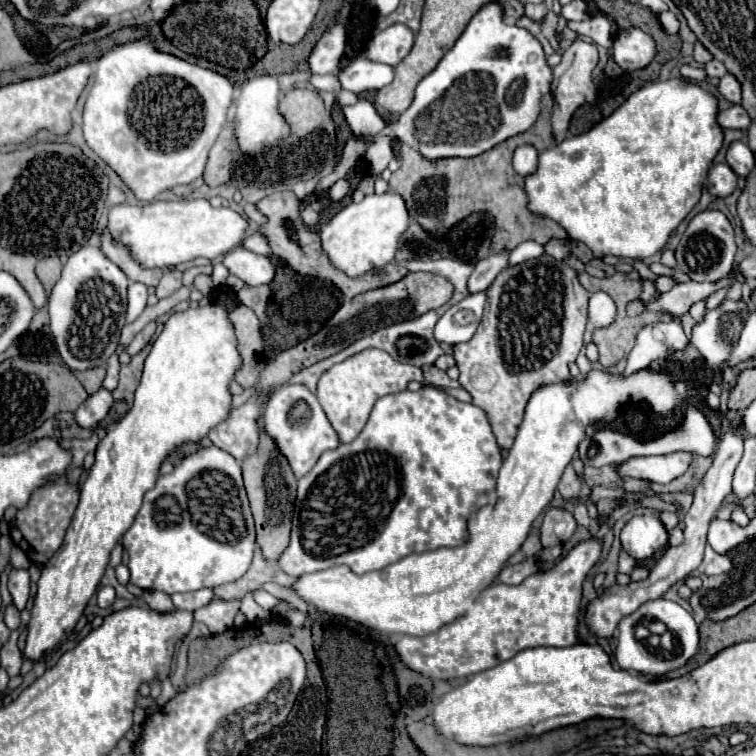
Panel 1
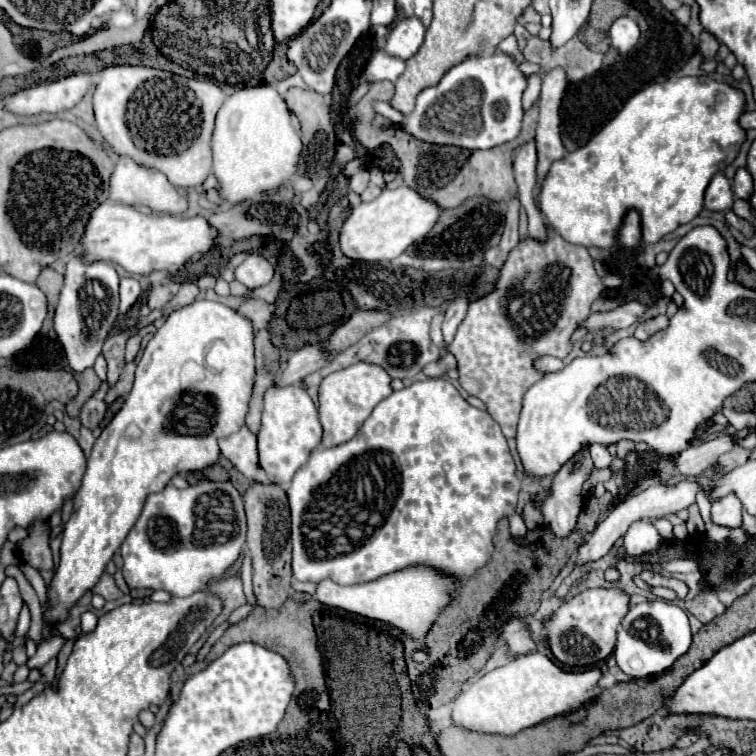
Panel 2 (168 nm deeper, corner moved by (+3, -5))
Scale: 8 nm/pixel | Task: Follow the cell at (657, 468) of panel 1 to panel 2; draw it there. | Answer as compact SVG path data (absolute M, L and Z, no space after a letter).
M718 436L708 442L692 444L684 454L676 458L676 466L680 468L680 474L686 478L696 478L704 468L708 468L720 454L732 450L736 446L736 438L732 436Z

